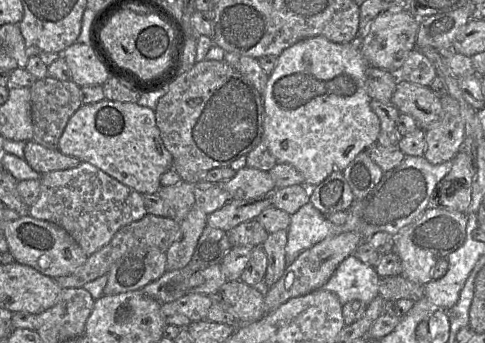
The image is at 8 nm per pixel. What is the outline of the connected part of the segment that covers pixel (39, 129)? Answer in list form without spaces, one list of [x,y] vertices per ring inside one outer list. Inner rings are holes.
[[[51,76],[36,80],[30,88],[33,139],[50,149],[58,149],[59,139],[70,117],[83,105],[80,87],[72,80],[60,81]]]

